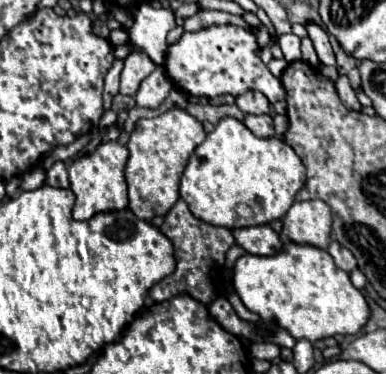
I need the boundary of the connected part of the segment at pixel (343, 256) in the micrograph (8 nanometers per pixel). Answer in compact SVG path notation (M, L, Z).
M331 240L327 252L333 256L335 264L337 264L341 270L345 270L345 272L351 272L351 270L357 266L357 260L355 260L355 256L351 254L351 250L343 248L337 240Z

